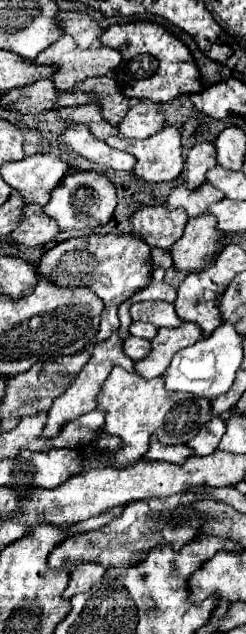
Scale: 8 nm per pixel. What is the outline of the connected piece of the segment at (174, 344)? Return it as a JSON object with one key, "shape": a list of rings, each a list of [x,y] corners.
{"shape":[[[183,322],[177,328],[159,328],[157,336],[151,340],[151,352],[143,360],[135,362],[135,372],[145,380],[163,376],[167,364],[171,362],[171,356],[177,350],[195,344],[199,338],[201,332],[197,324],[191,322]]]}

